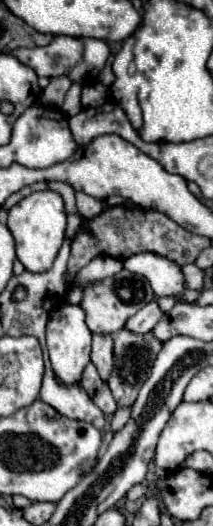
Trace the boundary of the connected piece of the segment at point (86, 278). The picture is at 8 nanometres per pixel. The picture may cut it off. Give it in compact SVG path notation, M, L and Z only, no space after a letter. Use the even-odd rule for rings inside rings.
M96 257L92 259L78 275L76 275L76 283L78 285L88 285L94 281L102 281L106 277L116 275L122 269L122 263L118 259L112 257Z

